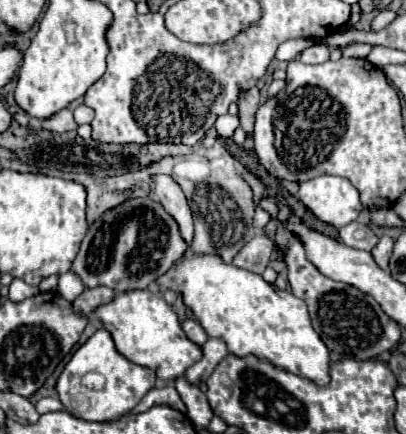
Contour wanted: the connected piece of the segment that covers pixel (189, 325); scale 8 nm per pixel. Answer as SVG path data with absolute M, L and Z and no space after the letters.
M186 319L186 321L182 323L182 329L184 329L184 333L188 335L188 339L194 341L198 347L202 347L202 345L208 341L206 331L204 331L202 325L200 325L198 321L194 321L194 319Z

